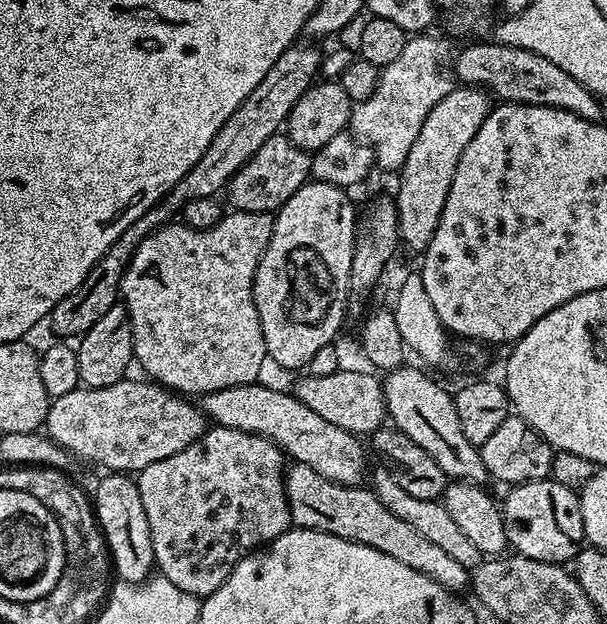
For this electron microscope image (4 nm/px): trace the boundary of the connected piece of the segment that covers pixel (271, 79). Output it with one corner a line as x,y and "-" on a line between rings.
297,43
278,55
278,63
274,63
274,67
266,71
262,83
258,83
258,87
254,87
254,91
250,91
250,95
242,99
238,111
234,111
234,115
230,115
230,119
226,119
226,123
218,127
218,135
210,139
210,147
202,151
202,159
198,159
198,163
194,163
194,167
190,167
190,171
186,171
186,175
178,179
176,186
168,193
166,204
161,203
134,219
134,223
130,223
130,227
126,227
126,231
122,231
120,238
109,247
106,255
102,255
102,259
94,263
84,282
52,308
50,322
52,321
53,331
60,336
57,338
83,337
86,331
90,331
90,327
94,327
94,323
98,323
98,319
102,319
102,315
106,315
106,311
110,311
110,307
118,303
120,284
134,251
142,243
142,239
146,239
161,225
169,224
166,206
180,211
186,203
190,203
190,199
206,199
223,194
233,175
260,150
262,143
266,143
266,139
285,128
290,111
294,111
294,103
298,103
298,99
306,95
306,91
314,83
315,77
312,76
319,74
321,69
321,50
316,50
312,45

